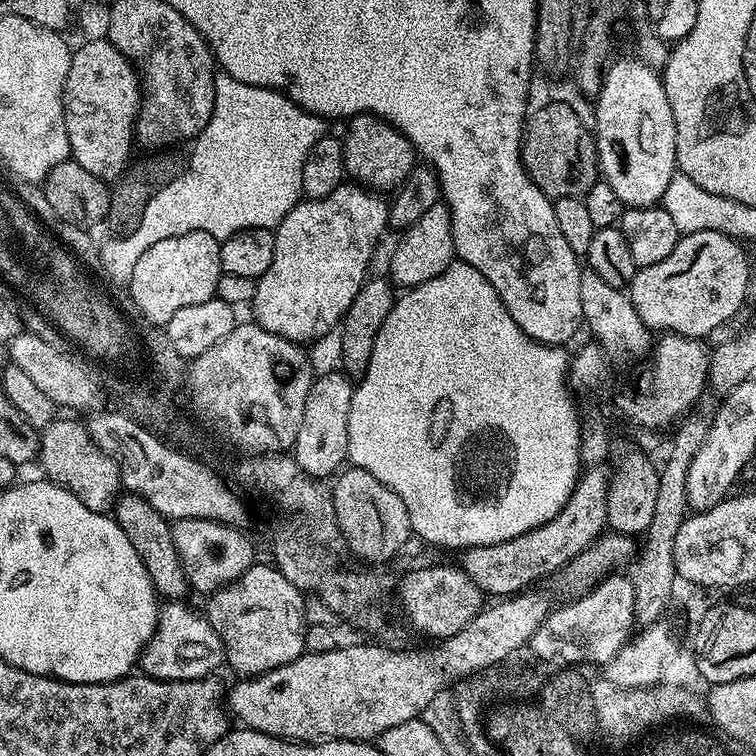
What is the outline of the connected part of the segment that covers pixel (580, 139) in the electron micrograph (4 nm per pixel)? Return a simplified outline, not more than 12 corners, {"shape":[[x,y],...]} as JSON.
{"shape":[[544,104],[524,130],[524,168],[550,198],[598,182],[593,129]]}

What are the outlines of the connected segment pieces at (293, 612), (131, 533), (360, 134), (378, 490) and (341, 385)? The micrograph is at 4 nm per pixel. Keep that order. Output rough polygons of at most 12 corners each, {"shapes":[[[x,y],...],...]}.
{"shapes":[[[271,563],[211,593],[241,677],[303,656],[306,596]],[[121,494],[114,519],[157,593],[187,597],[172,524],[146,498]],[[351,117],[342,136],[347,175],[399,189],[418,163],[390,121]],[[345,467],[330,489],[357,561],[383,565],[412,518],[390,486]],[[343,371],[310,386],[294,455],[313,478],[348,460],[353,381]]]}

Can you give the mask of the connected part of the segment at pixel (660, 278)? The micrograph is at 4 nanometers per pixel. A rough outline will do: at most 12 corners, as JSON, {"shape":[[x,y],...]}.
{"shape":[[681,235],[637,268],[649,330],[708,338],[748,296],[741,241]]}

